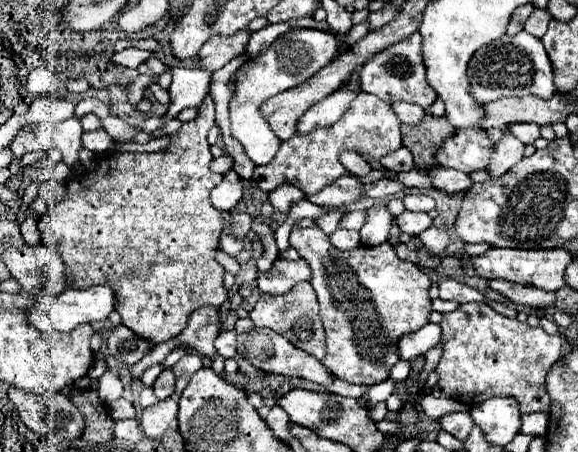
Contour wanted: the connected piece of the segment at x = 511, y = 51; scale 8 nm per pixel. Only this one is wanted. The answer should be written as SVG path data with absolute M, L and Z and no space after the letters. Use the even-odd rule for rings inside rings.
M520 31L518 35L504 35L502 39L492 41L490 45L478 49L468 65L468 77L472 93L478 101L488 103L500 97L524 97L538 95L542 99L554 95L554 69L548 59L548 53L540 39Z

